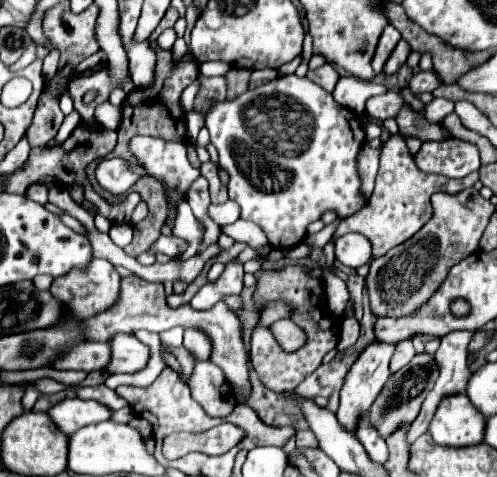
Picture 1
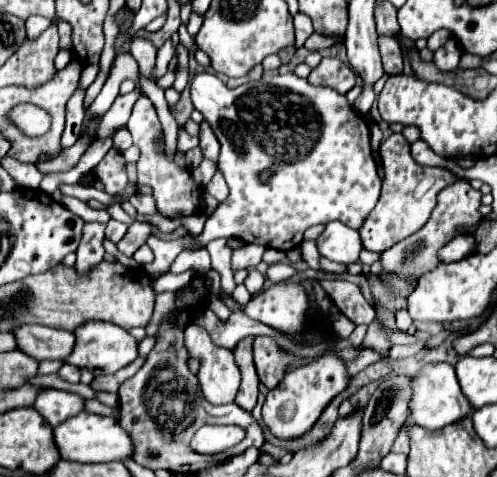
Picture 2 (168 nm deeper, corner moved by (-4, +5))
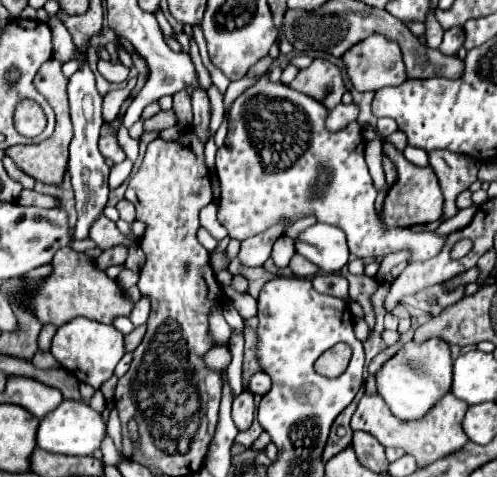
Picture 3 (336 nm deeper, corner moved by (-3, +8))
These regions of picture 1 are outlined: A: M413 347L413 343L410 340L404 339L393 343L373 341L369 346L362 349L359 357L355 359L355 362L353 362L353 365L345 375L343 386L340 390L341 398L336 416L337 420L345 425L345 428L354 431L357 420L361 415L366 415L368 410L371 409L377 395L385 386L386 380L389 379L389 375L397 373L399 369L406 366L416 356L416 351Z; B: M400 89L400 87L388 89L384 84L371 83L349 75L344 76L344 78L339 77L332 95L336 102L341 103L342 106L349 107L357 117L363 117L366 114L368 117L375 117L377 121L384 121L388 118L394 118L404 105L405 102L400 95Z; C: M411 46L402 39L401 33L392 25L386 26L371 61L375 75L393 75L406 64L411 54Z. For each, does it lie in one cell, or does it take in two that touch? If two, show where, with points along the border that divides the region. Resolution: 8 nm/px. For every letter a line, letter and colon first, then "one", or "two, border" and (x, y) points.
A: two, border (399, 342), (389, 362), (390, 374)
B: two, border (388, 90), (369, 97), (364, 102), (364, 114)
C: two, border (401, 38), (386, 59), (382, 68), (383, 72)

